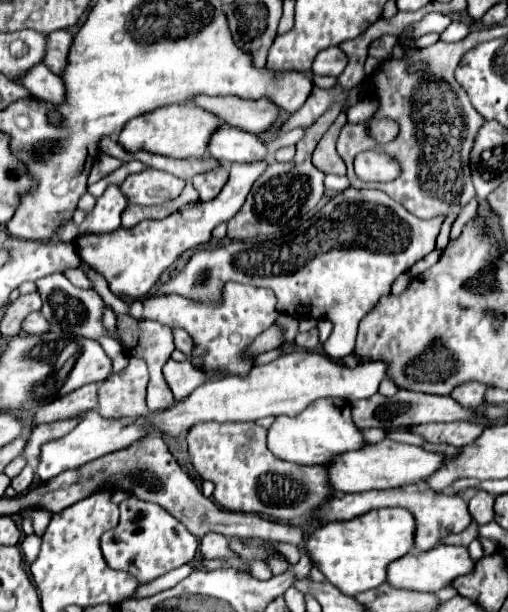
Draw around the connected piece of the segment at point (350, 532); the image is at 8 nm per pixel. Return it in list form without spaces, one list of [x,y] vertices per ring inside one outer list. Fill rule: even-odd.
[[[386,507],[368,511],[350,521],[332,521],[322,525],[304,541],[302,551],[344,595],[356,595],[386,581],[388,563],[412,551],[412,533],[414,521],[406,509]]]

